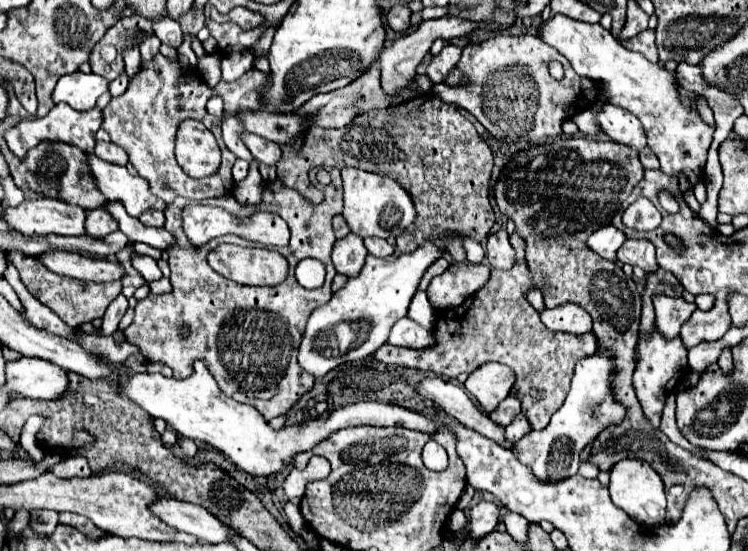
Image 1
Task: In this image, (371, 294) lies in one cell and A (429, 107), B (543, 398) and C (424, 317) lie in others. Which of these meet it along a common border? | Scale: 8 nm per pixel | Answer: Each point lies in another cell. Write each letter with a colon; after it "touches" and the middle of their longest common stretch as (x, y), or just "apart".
A: touches (425, 242)
B: touches (379, 347)
C: touches (409, 302)

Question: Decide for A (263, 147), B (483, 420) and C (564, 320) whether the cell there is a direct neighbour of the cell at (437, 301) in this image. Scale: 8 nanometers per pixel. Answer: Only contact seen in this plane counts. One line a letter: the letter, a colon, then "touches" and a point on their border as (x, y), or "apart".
A: apart
B: apart
C: apart

